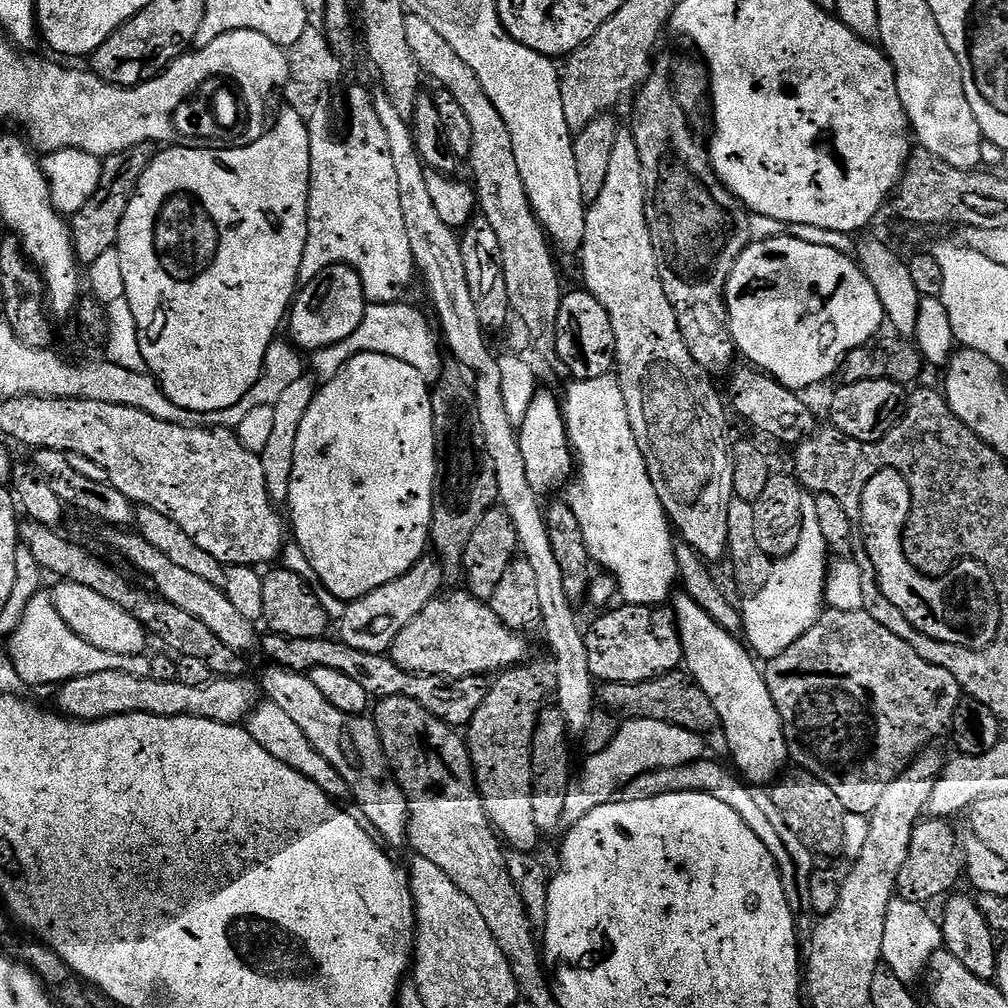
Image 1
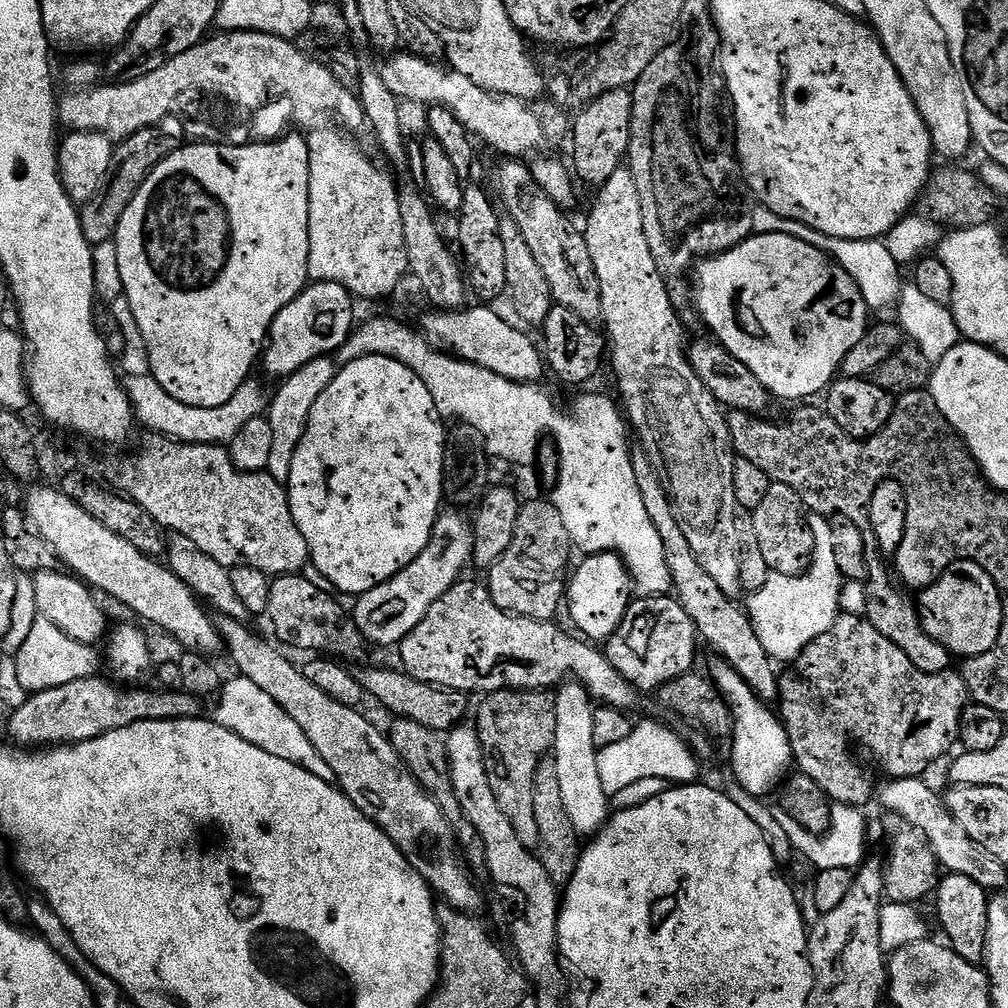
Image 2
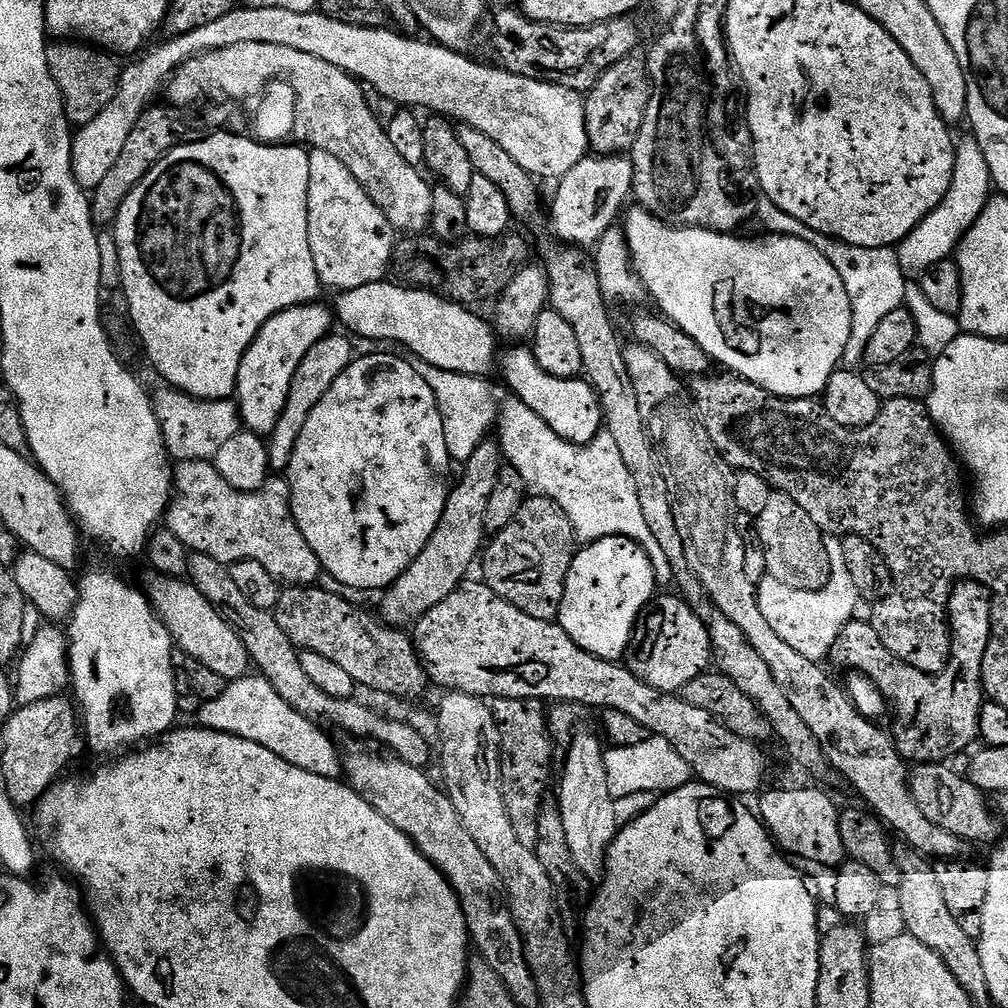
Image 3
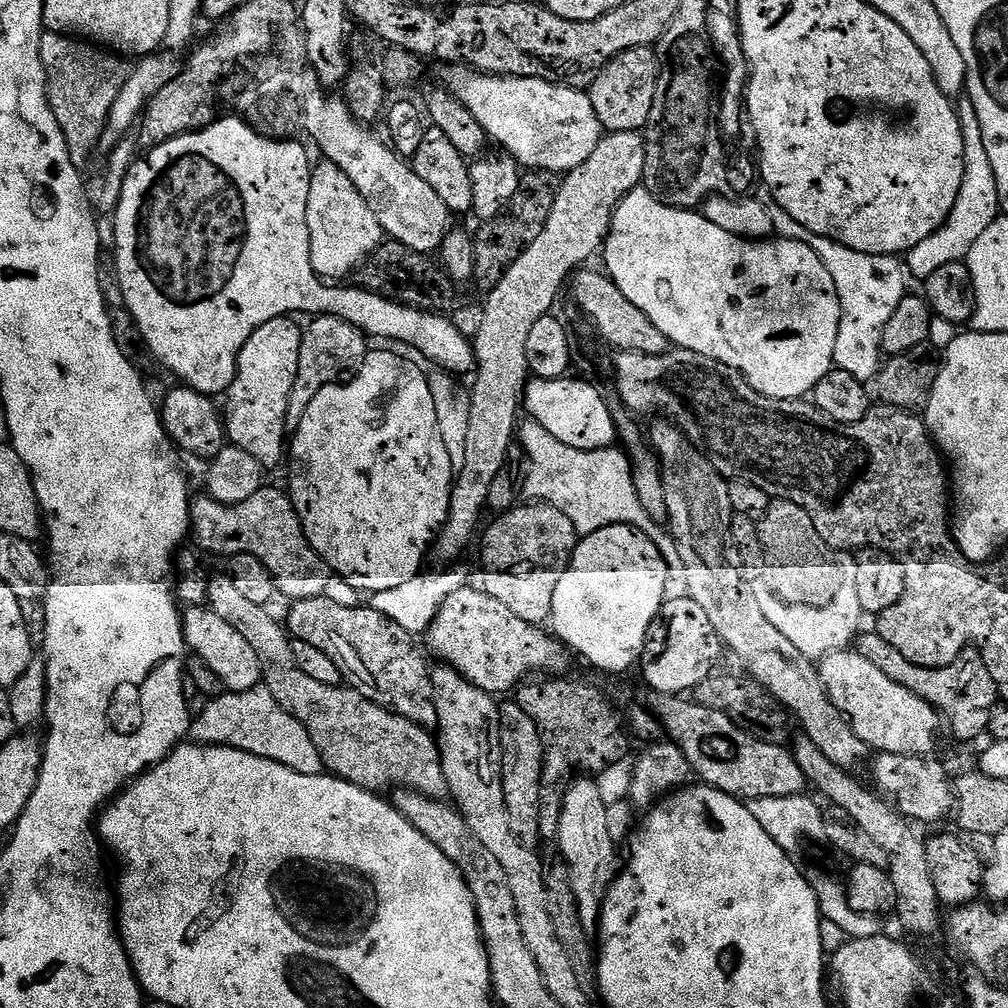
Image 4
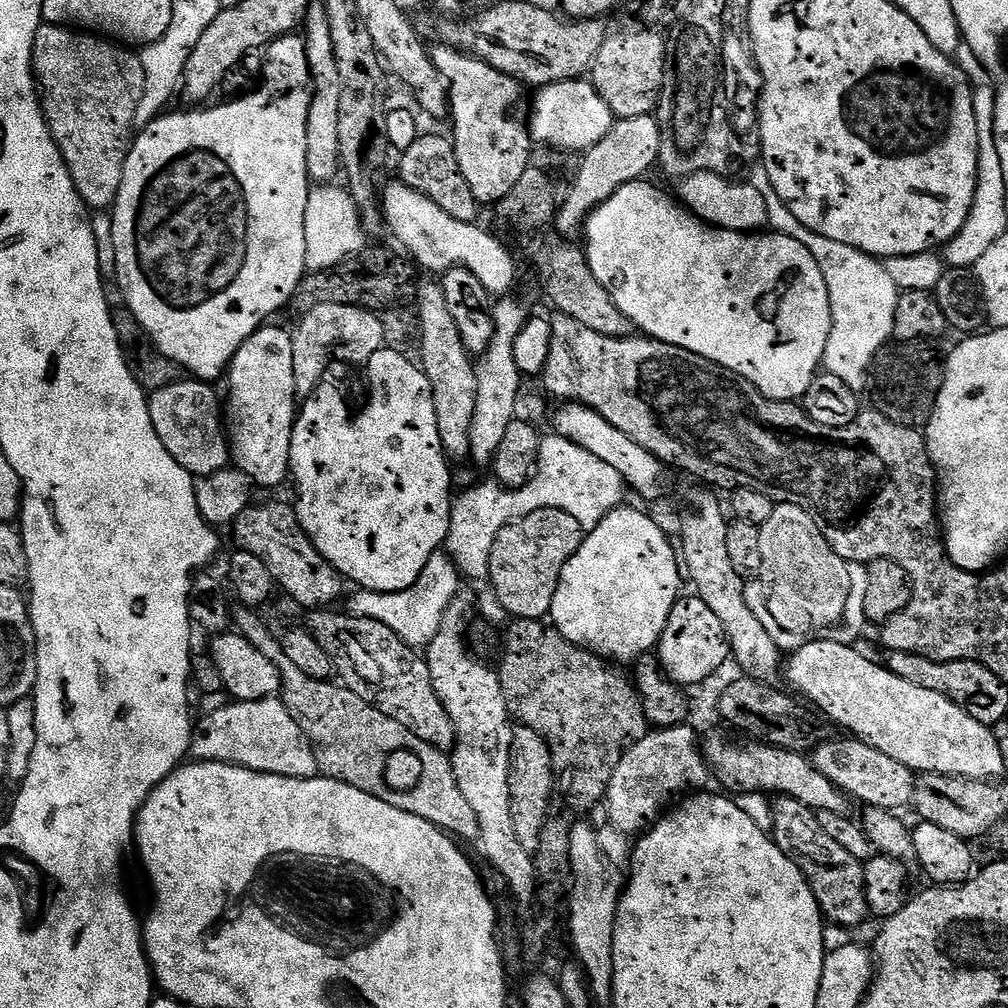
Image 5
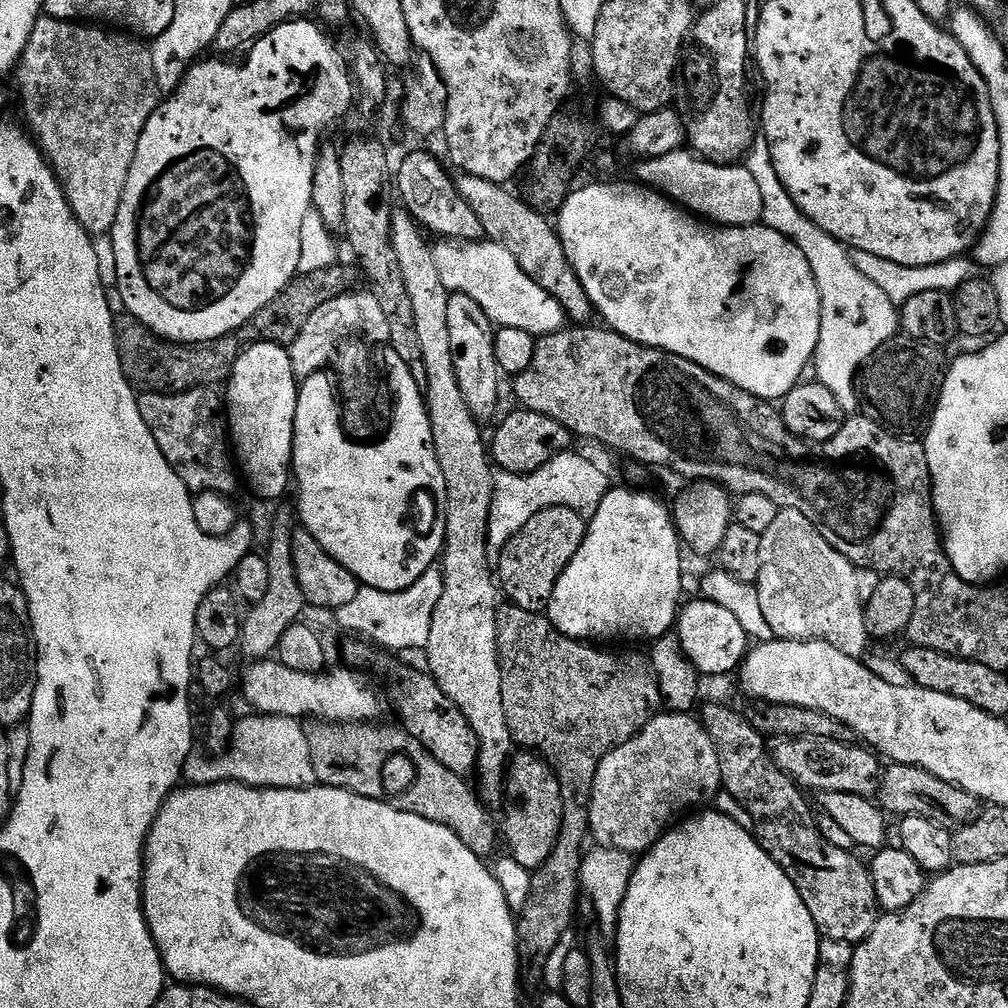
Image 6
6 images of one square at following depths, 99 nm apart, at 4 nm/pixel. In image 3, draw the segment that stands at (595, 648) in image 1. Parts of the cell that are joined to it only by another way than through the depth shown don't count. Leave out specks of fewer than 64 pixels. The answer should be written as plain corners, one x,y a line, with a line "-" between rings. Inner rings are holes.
660,594
644,607
626,653
626,667
642,682
676,694
686,682
694,682
694,678
709,671
712,663
712,643
706,626
683,598

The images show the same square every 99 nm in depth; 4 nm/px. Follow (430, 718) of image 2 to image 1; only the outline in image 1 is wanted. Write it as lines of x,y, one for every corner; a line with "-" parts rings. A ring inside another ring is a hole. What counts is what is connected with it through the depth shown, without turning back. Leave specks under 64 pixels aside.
275,634
263,637
264,656
273,665
289,668
291,672
307,673
314,668
326,670
342,670
349,678
354,678
366,690
369,698
383,698
385,696
405,696
418,706
430,710
434,718
452,725
460,730
474,718
478,706
486,698
489,685
483,676
463,676
457,680
446,676
421,676
418,672
404,672
388,654
366,654
366,650
354,650
354,646
346,646
339,638
290,638

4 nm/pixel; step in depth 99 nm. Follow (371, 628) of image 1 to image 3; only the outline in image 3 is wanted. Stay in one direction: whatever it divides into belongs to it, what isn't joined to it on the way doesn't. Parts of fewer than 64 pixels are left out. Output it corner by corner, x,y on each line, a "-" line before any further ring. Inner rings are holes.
484,438
480,445
468,456
468,465
464,468
464,477
451,485
448,501
442,510
442,518
426,546
410,562
410,566
389,588
383,589
380,600
379,619
393,626
412,626
416,621
442,598
450,598
454,590
469,579
468,571
472,563
477,563
486,544
484,523
486,522
486,505
490,499
490,490
498,482
502,467
502,453
495,439

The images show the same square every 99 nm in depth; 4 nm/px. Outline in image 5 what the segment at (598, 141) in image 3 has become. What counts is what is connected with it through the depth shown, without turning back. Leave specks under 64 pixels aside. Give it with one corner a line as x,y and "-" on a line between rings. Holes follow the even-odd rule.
644,30
648,32
616,32
613,31
607,38
606,42
602,42
602,50
598,50
596,61
593,62
590,69
590,82
598,90
598,94
602,98
602,102
606,102
606,106
610,106
613,117
616,120
625,120
626,118
638,118
639,116
651,116
655,113
657,104
660,103
660,92
664,88
664,72
668,68
668,41
662,35
659,36
659,31

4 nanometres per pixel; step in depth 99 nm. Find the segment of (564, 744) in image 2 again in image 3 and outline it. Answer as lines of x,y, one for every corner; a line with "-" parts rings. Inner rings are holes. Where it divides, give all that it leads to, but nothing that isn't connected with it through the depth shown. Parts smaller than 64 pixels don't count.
573,735
566,748
568,757
564,760
564,773
560,776
558,807
562,826
566,826
566,843
570,845
570,854
574,854
581,877
599,877
608,862
608,847
617,834
618,825
614,822
613,799
604,765
605,749
600,748
601,737
580,735

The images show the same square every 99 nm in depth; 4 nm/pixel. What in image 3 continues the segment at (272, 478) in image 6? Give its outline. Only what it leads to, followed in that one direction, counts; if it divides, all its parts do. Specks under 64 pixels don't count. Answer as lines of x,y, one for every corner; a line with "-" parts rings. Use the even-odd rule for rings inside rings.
313,302
282,310
264,323
262,330
246,350
236,379
234,399
240,410
241,425
247,431
258,434
261,438
271,437
286,406
290,382
294,382
294,374
298,374
298,366
302,366
302,358
310,354
310,346
333,331
332,320
334,324
334,312
329,305
327,308
324,302

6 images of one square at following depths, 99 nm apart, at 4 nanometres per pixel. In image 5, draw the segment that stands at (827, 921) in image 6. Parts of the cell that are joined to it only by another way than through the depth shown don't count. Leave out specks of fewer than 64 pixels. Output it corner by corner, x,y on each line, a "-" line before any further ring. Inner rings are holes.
776,796
771,801
773,826
770,835
776,844
802,870
814,898
818,902
821,915
827,921
842,927
855,928
869,917
864,885
864,866
854,854
849,854
834,838
829,838
826,830
818,822
816,813
811,808
802,806
789,796

